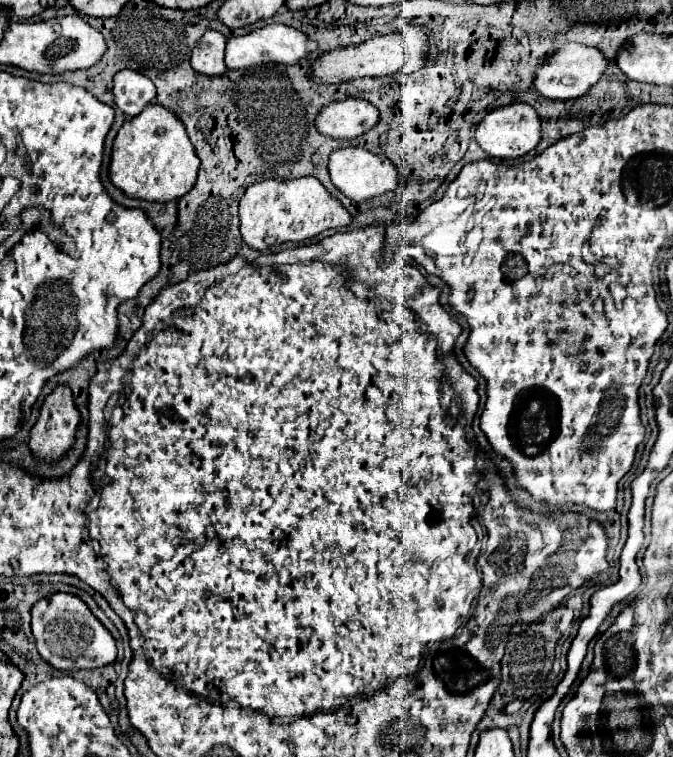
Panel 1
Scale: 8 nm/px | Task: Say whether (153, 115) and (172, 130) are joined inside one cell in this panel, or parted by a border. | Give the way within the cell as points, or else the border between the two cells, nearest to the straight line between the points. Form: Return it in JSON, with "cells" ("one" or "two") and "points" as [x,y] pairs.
{"cells":"one","points":[[164,121]]}

